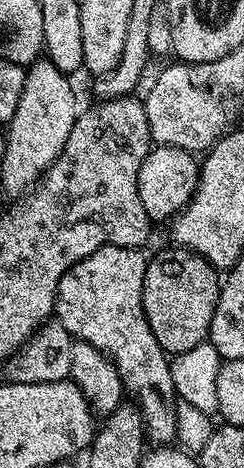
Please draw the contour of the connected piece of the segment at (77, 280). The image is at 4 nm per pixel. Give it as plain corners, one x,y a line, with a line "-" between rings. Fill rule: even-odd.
105,246
92,252
92,256
84,256
64,272
54,314
71,339
92,344
116,367
125,393
135,398
131,399
142,413
145,437
154,444
170,444
177,439
178,414
171,359
156,344
144,312
142,293
148,258
142,253
133,246

